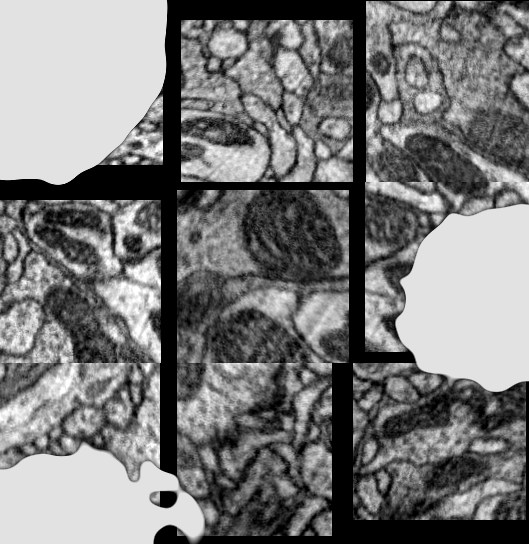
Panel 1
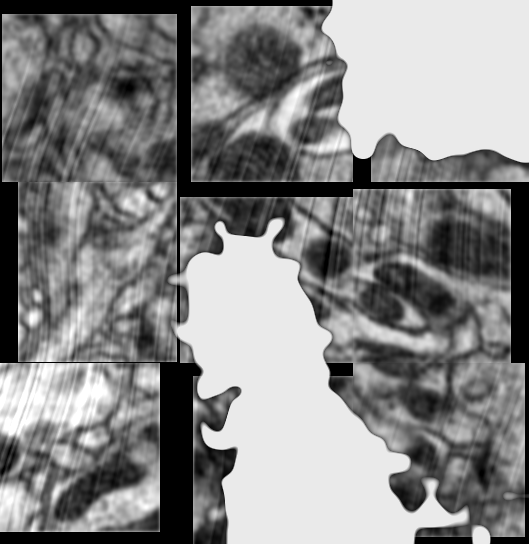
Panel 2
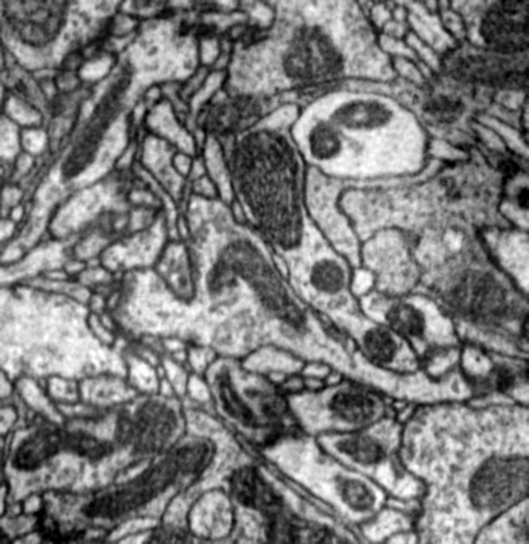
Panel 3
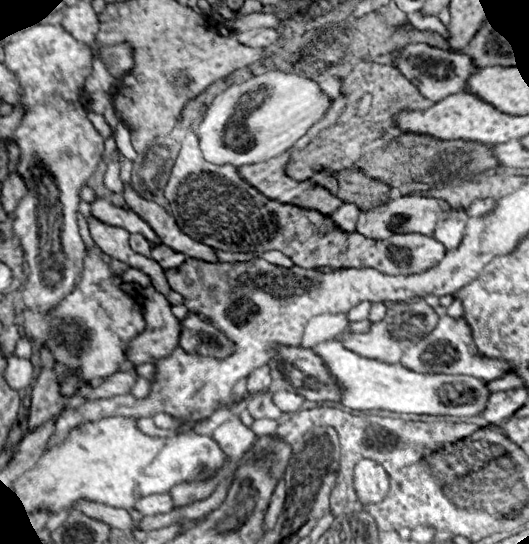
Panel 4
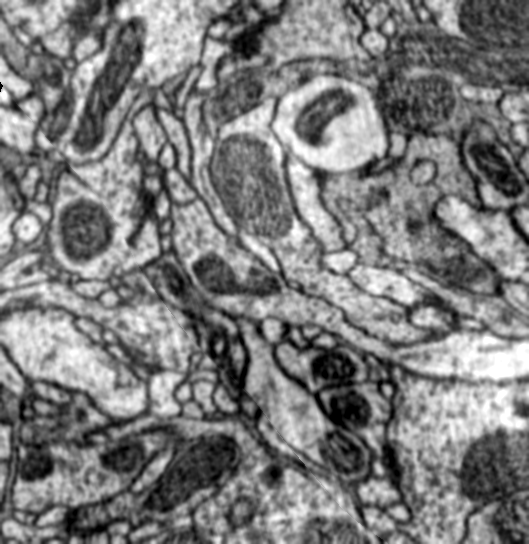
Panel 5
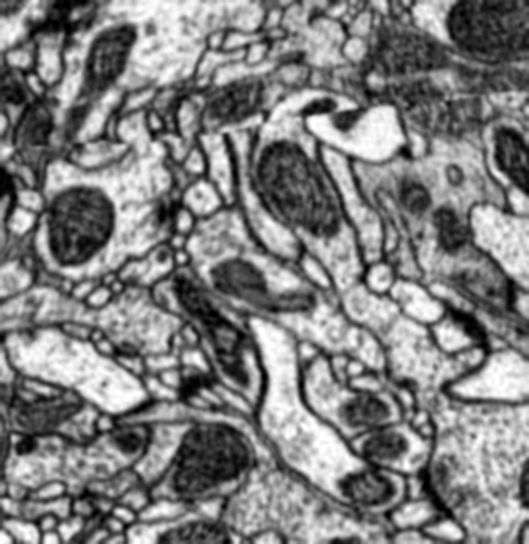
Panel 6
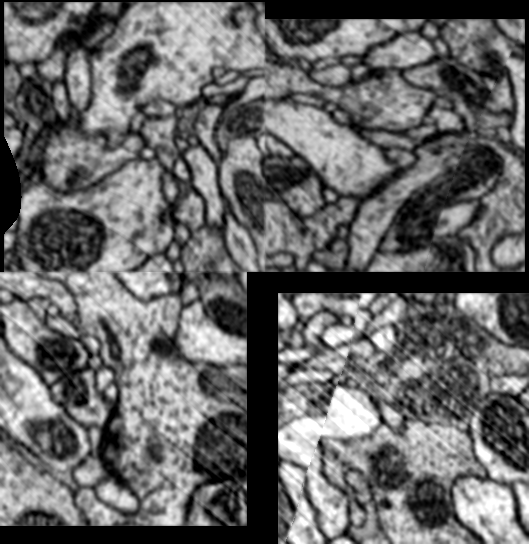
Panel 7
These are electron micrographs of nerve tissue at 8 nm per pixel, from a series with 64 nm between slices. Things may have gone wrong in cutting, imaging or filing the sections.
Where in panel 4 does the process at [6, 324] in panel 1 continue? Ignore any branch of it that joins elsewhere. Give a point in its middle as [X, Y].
[373, 483]

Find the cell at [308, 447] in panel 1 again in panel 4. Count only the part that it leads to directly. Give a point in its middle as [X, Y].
[107, 212]

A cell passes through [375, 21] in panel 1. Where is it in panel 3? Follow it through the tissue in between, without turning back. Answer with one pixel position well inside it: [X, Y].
[321, 194]

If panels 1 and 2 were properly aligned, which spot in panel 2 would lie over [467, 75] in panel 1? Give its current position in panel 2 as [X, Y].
[420, 193]

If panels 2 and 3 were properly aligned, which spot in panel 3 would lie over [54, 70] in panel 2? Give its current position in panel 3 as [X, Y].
[132, 7]

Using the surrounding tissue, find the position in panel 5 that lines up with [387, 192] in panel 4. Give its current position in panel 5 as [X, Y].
[399, 264]

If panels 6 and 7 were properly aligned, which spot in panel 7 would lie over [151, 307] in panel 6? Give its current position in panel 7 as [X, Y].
[404, 85]

